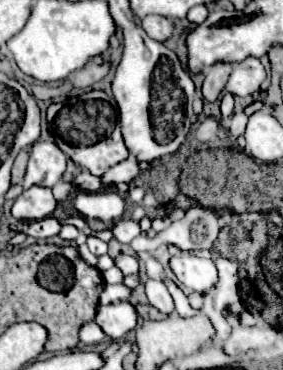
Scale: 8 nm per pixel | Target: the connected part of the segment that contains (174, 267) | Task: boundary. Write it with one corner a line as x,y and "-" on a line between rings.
173,256
169,260
169,270
175,274
177,280
185,288
207,292
211,286
217,284
217,268
211,260
199,256

